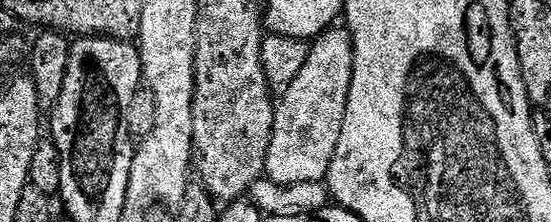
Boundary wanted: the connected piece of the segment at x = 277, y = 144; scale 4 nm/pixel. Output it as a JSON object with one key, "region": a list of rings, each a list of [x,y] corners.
{"region":[[[331,25],[313,40],[308,61],[296,73],[296,81],[277,100],[265,178],[279,185],[325,180],[344,125],[353,64],[354,46],[345,26]]]}

